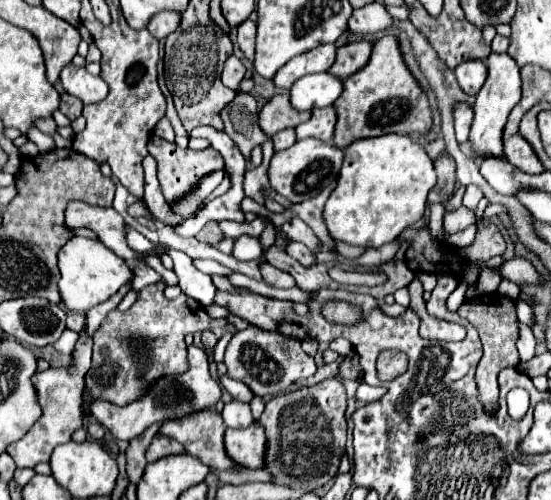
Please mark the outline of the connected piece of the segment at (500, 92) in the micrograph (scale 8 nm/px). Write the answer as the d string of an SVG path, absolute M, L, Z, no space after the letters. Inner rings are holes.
M490 53L490 57L486 59L486 65L488 65L488 79L486 79L484 87L480 89L480 93L476 95L476 101L472 107L474 121L472 121L472 129L470 129L470 145L472 145L474 157L500 159L500 157L504 157L502 131L504 131L506 119L508 119L512 107L516 107L516 103L522 97L520 67L516 65L516 61L512 61L512 57L508 57L508 53L502 53L502 55Z

